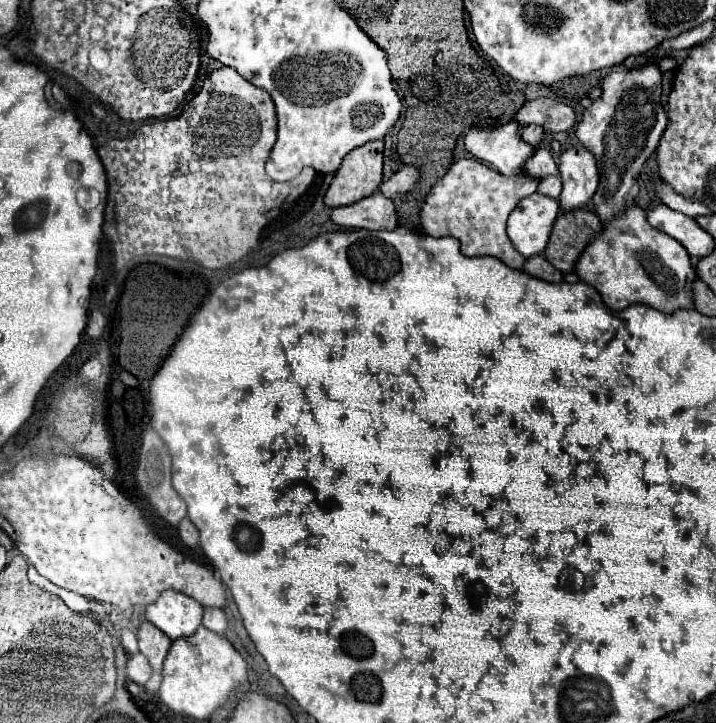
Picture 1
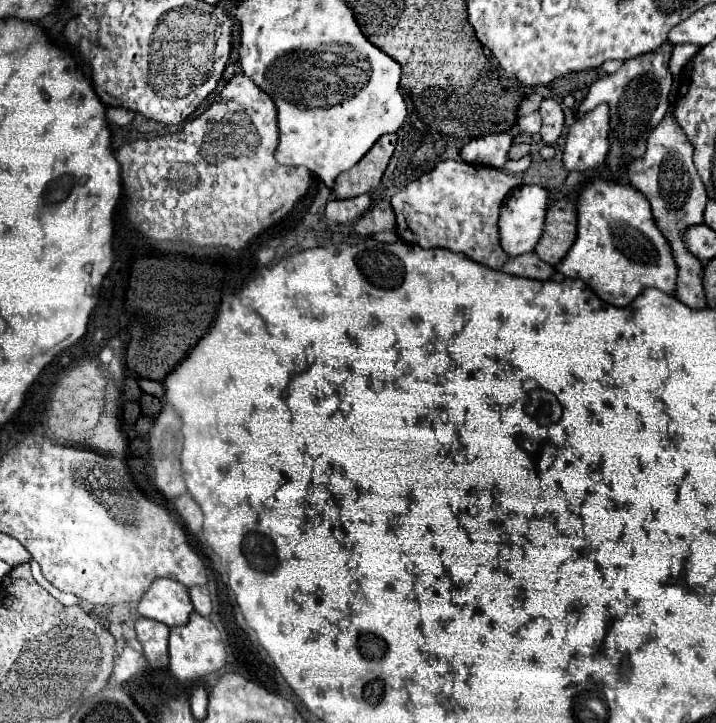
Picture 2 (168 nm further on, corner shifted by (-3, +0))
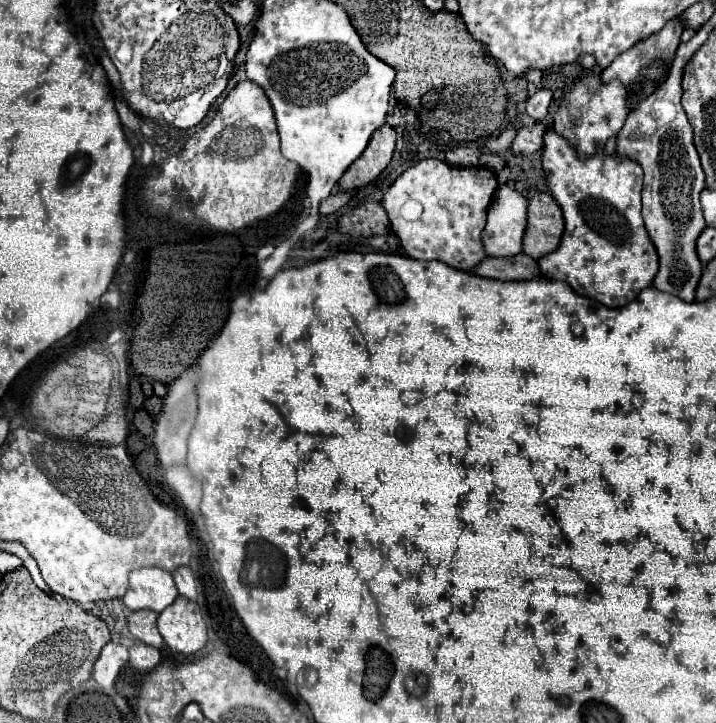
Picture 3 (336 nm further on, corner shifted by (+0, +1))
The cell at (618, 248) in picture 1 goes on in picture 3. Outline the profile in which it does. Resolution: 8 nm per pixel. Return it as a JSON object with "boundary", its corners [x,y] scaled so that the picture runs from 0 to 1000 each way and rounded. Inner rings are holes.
{"boundary":[[[764,180],[758,232],[767,232],[770,268],[789,296],[789,324],[781,343],[753,360],[756,376],[772,387],[795,390],[803,404],[851,426],[867,426],[887,415],[898,398],[912,396],[920,354],[895,302],[898,235],[892,227],[845,216],[842,207],[828,219],[809,221],[792,194]]]}

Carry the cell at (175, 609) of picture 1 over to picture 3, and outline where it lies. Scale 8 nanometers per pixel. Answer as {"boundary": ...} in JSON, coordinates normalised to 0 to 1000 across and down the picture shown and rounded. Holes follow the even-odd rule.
{"boundary":[[[194,786],[189,791],[183,791],[180,797],[180,816],[172,824],[172,833],[180,844],[214,844],[219,849],[225,849],[233,838],[239,838],[244,833],[244,827],[250,824],[242,797],[236,791],[228,791],[225,786]]]}

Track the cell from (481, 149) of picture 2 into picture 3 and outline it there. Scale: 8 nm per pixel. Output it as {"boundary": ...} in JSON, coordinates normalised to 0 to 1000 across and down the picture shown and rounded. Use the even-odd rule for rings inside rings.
{"boundary":[[[638,202],[633,207],[624,207],[624,227],[630,230],[669,230],[672,205],[661,202]]]}

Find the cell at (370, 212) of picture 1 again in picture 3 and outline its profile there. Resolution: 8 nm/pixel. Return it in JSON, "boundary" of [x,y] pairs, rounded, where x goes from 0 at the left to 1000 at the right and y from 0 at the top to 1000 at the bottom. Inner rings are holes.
{"boundary":[[[471,266],[471,268],[462,268],[457,277],[448,279],[446,293],[448,293],[448,296],[465,296],[465,293],[471,293],[473,288],[479,288],[487,277],[490,277],[490,268],[487,268],[487,266]]]}

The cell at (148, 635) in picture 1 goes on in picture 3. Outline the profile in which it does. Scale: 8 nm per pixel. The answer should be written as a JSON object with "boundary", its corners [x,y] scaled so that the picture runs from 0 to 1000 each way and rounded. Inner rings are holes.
{"boundary":[[[183,846],[177,858],[180,858],[180,874],[186,877],[186,882],[219,899],[228,899],[228,882],[222,880],[222,871],[219,871],[216,846]]]}

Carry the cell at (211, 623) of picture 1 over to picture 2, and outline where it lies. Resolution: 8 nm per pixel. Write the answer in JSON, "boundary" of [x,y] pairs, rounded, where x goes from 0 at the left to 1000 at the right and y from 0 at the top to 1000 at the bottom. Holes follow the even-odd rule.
{"boundary":[[[265,812],[263,823],[265,823],[265,831],[271,837],[271,845],[279,848],[279,851],[285,851],[285,853],[291,853],[293,845],[296,845],[291,815],[288,812]]]}

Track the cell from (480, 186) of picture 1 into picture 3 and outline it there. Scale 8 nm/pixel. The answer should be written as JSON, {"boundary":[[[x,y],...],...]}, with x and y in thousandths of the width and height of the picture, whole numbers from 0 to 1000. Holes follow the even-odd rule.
{"boundary":[[[605,219],[568,232],[541,260],[532,282],[568,354],[582,360],[616,360],[638,373],[661,373],[680,357],[672,324],[691,263],[694,246],[683,232],[641,232]]]}

